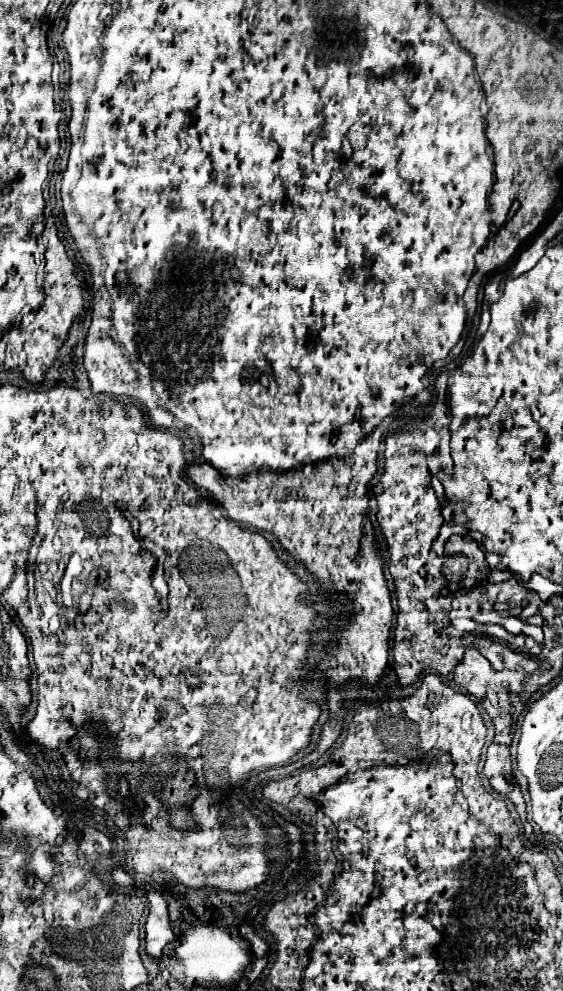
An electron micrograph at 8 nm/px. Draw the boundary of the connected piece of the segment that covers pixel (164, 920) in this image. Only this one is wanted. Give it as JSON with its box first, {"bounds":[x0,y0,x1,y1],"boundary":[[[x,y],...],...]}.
{"bounds":[145,894,175,958],"boundary":[[[155,894],[159,896],[159,902],[155,898],[151,898],[151,910],[149,910],[149,918],[147,918],[147,924],[145,924],[145,950],[147,954],[151,954],[153,958],[161,958],[161,950],[165,948],[165,944],[173,942],[175,940],[175,934],[171,930],[171,920],[169,920],[169,912],[167,912],[167,902],[161,894]]]}

